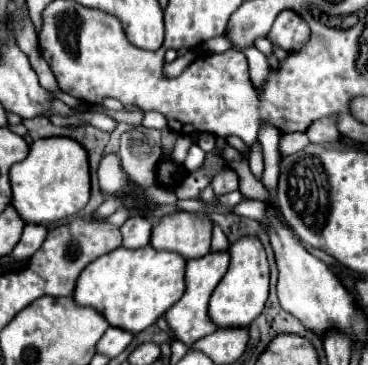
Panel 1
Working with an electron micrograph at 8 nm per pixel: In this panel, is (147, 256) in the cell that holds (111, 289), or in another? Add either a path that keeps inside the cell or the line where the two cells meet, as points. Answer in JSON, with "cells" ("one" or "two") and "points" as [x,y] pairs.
{"cells":"one","points":[[113,290],[125,267]]}

